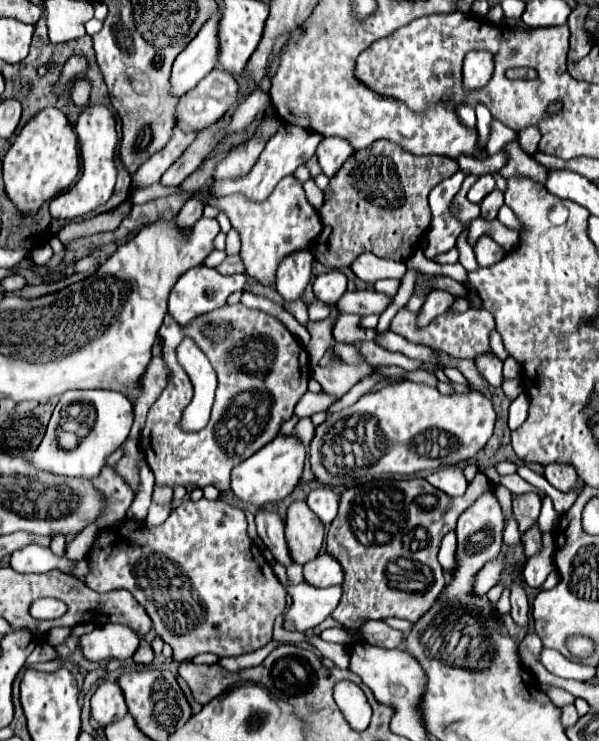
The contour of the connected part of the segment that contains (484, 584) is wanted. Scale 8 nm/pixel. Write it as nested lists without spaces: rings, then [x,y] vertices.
[[[503,553],[487,563],[477,575],[475,575],[475,581],[473,581],[473,595],[477,597],[483,597],[493,585],[499,583],[499,577],[501,577],[501,571],[503,571]]]

